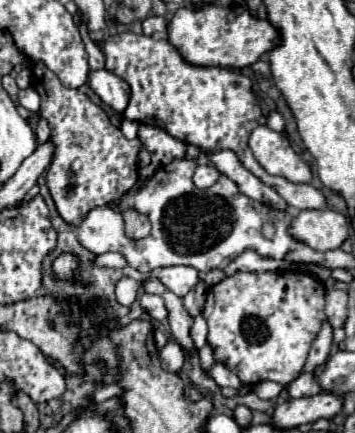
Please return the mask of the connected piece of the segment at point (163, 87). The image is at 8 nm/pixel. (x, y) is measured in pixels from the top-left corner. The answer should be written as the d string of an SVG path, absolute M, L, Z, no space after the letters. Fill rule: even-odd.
M119 33L105 41L103 53L107 69L129 83L131 95L129 105L123 111L125 119L139 121L145 125L161 127L175 139L191 143L199 149L219 151L223 147L235 151L241 163L257 175L265 185L273 187L289 205L297 209L325 209L325 195L309 183L291 183L283 177L267 175L257 163L247 139L259 125L261 109L251 91L251 81L239 71L227 67L195 67L183 61L175 47L165 39L155 41L147 35Z

